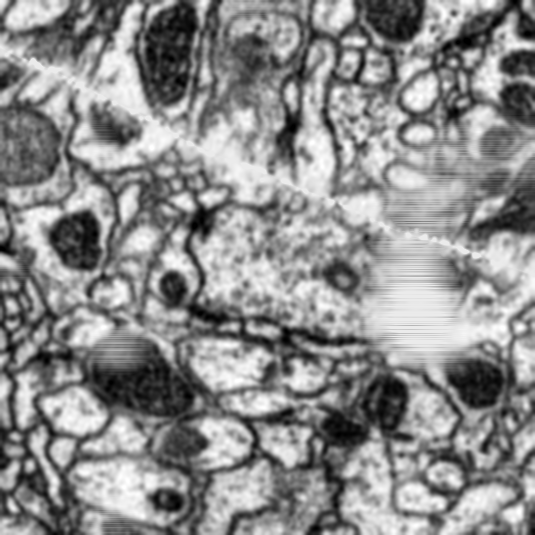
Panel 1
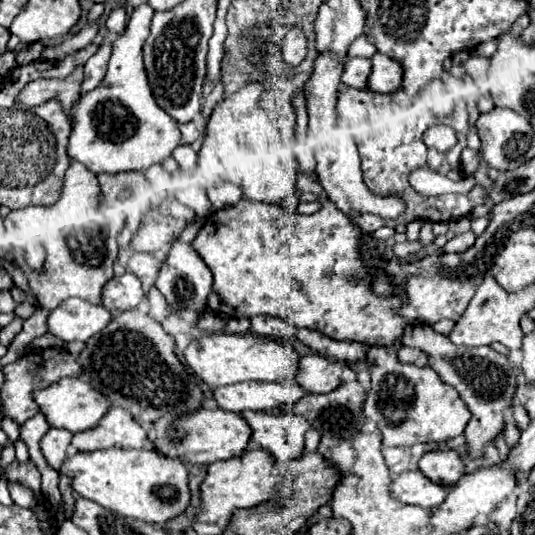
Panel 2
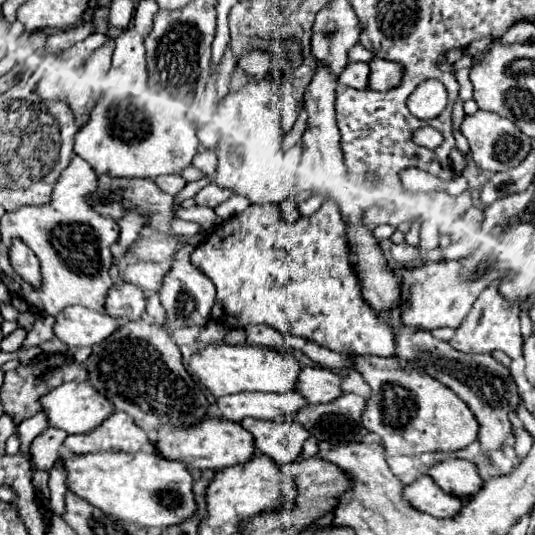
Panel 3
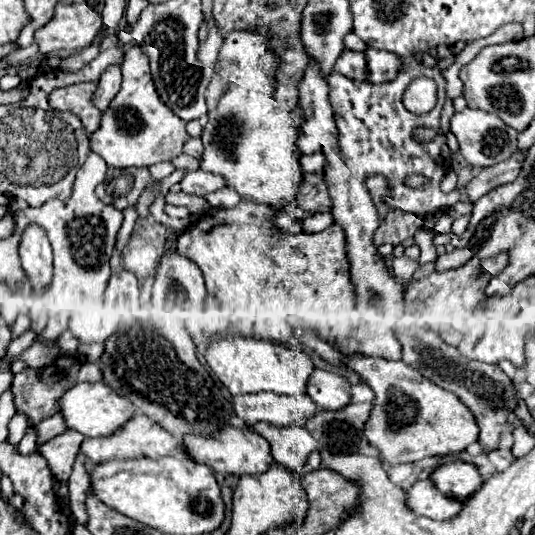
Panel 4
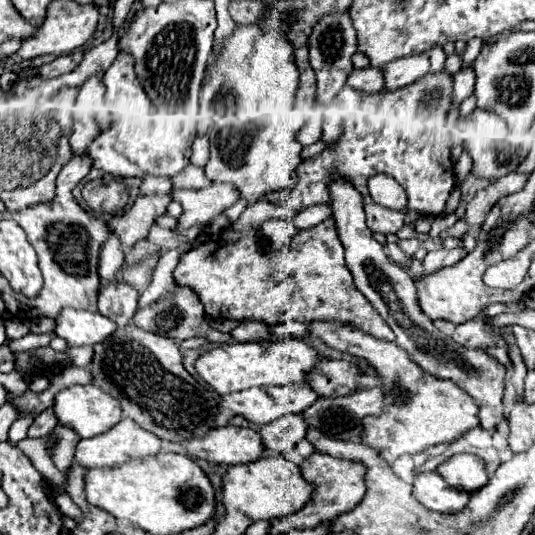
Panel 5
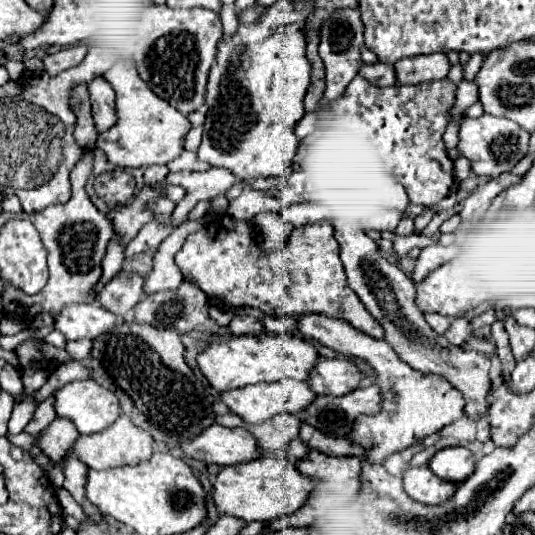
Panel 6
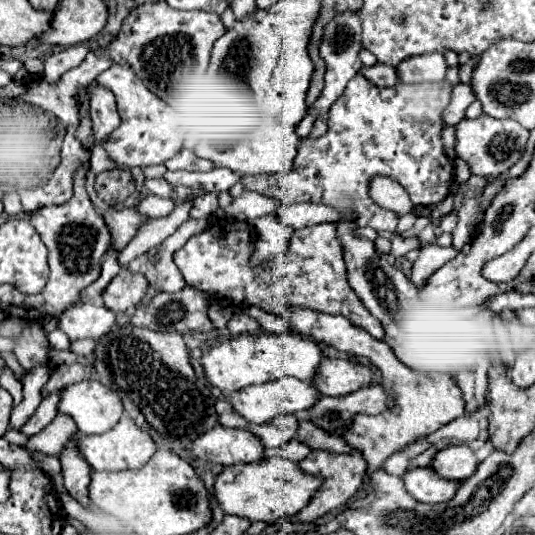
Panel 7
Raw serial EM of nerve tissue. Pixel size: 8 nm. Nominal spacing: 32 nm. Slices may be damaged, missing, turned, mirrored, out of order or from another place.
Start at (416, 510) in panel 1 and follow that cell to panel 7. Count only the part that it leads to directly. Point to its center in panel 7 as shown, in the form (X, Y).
(425, 485)

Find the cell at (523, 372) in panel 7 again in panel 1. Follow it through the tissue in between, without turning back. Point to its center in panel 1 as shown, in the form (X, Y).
(520, 403)

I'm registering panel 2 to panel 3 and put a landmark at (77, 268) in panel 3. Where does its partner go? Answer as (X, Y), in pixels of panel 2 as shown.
(83, 260)

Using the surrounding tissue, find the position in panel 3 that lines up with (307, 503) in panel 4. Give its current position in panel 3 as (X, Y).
(301, 491)

